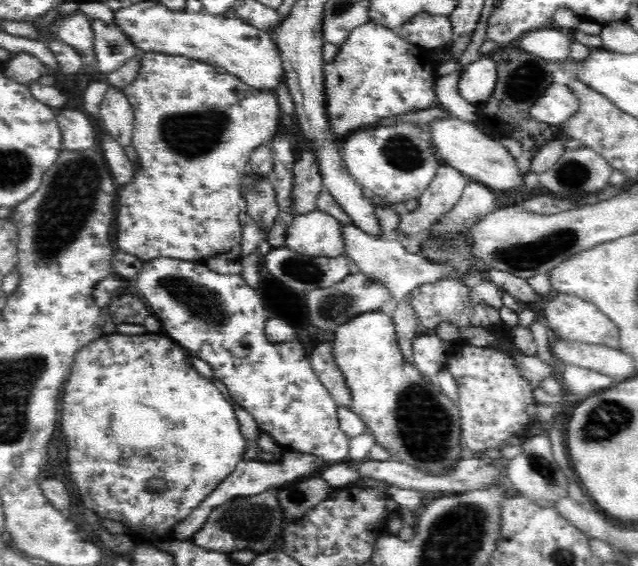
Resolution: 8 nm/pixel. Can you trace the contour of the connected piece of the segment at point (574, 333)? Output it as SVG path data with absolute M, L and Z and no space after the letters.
M557 292L553 298L545 300L543 306L545 320L552 336L563 340L581 341L587 344L601 344L607 348L619 348L619 328L591 303L585 303L575 296Z

